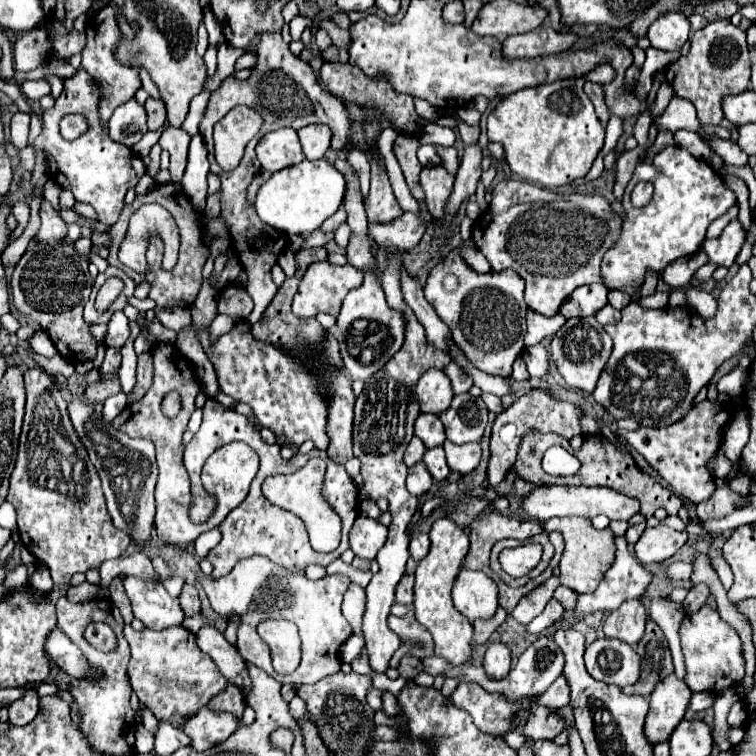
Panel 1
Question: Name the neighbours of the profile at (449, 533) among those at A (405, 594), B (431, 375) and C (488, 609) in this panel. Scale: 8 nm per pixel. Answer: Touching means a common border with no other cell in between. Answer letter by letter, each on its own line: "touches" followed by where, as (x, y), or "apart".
A: touches (413, 583)
B: apart
C: touches (452, 598)

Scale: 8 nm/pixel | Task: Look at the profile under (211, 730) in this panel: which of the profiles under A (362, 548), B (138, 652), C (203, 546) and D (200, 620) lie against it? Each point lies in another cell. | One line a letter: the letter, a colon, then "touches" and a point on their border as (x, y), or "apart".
A: apart
B: touches (190, 715)
C: apart
D: apart

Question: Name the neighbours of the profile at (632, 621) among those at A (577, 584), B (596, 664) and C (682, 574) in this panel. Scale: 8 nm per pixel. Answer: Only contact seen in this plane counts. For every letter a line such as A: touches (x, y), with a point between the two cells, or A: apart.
A: apart
B: touches (621, 640)
C: apart

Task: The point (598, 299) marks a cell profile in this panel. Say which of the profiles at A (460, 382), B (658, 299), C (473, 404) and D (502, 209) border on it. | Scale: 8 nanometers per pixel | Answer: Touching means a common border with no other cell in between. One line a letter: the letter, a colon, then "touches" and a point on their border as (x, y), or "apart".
A: apart
B: apart
C: apart
D: touches (576, 288)

